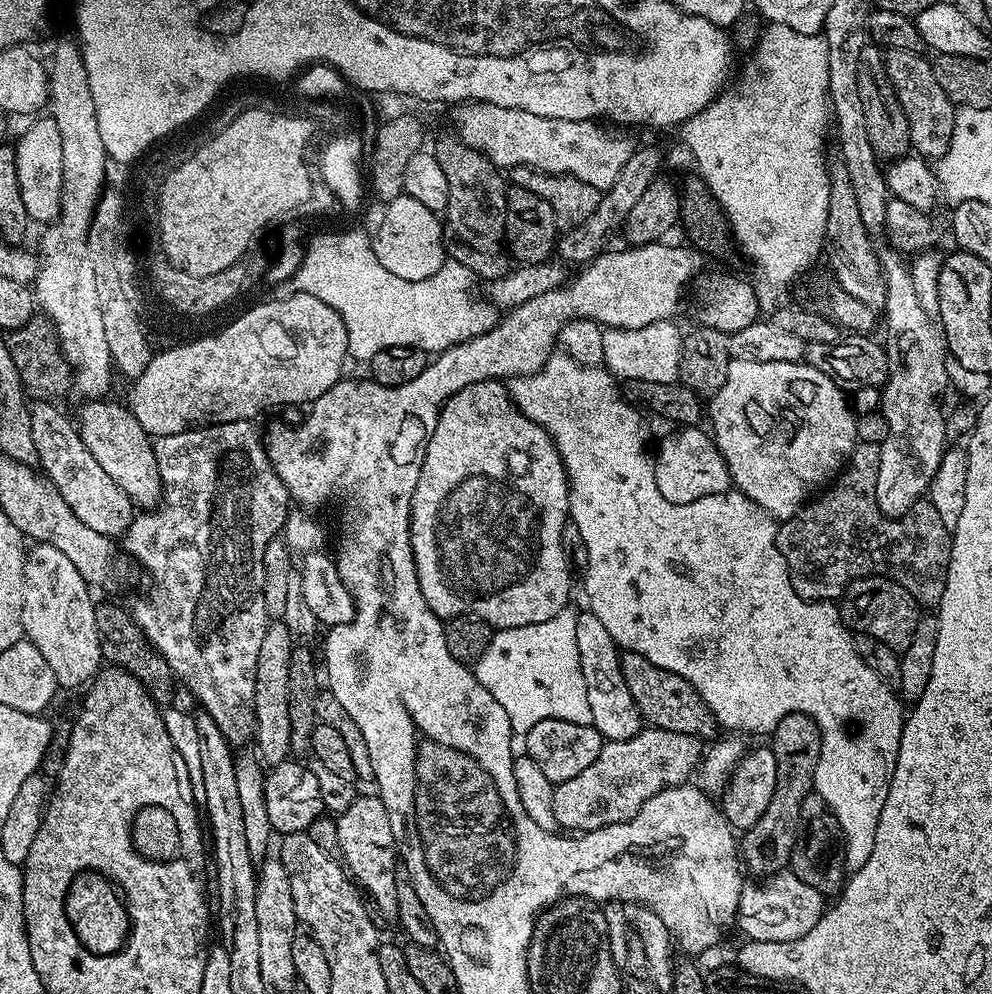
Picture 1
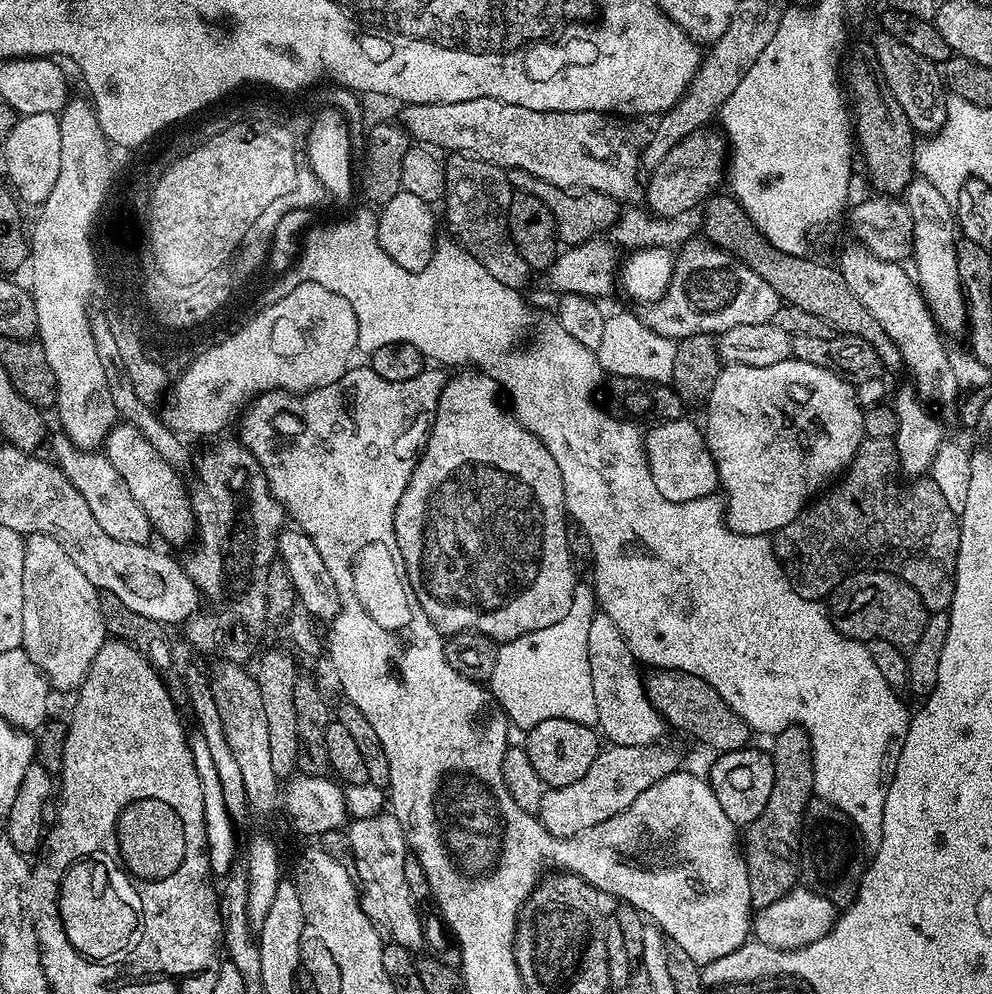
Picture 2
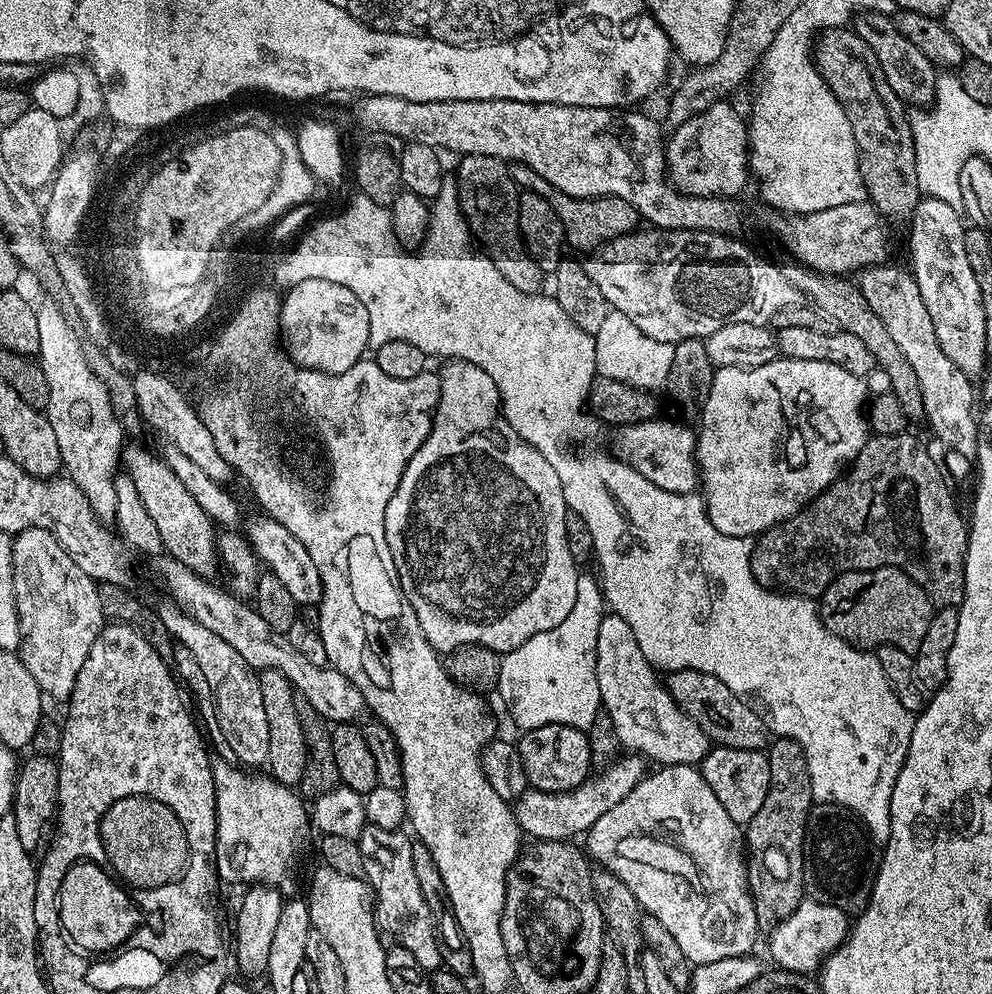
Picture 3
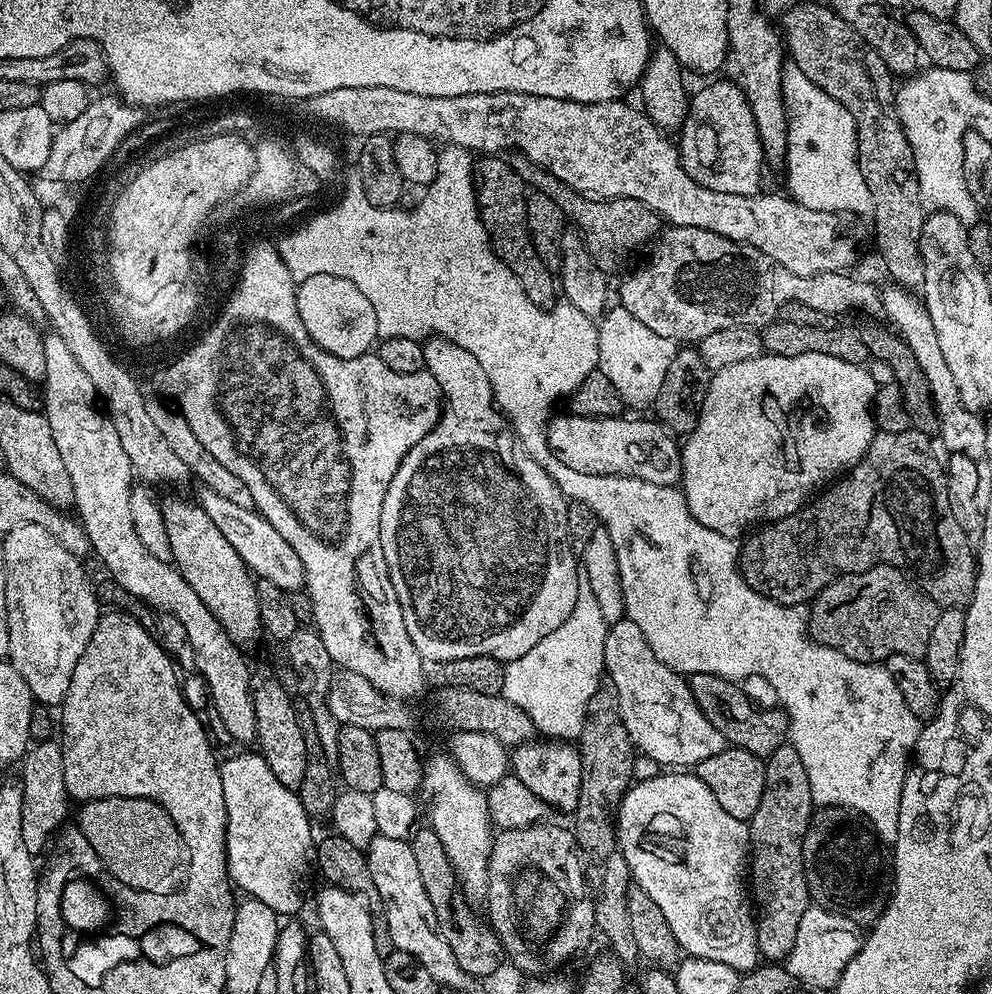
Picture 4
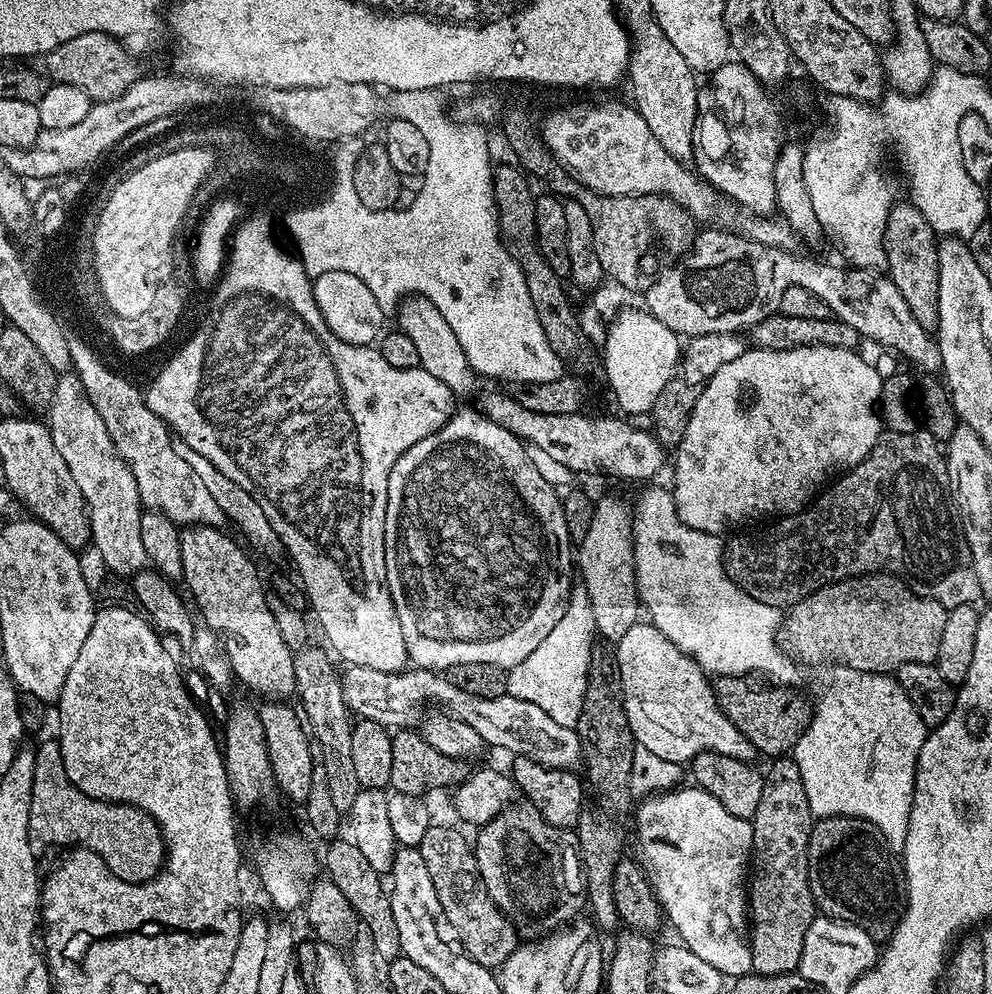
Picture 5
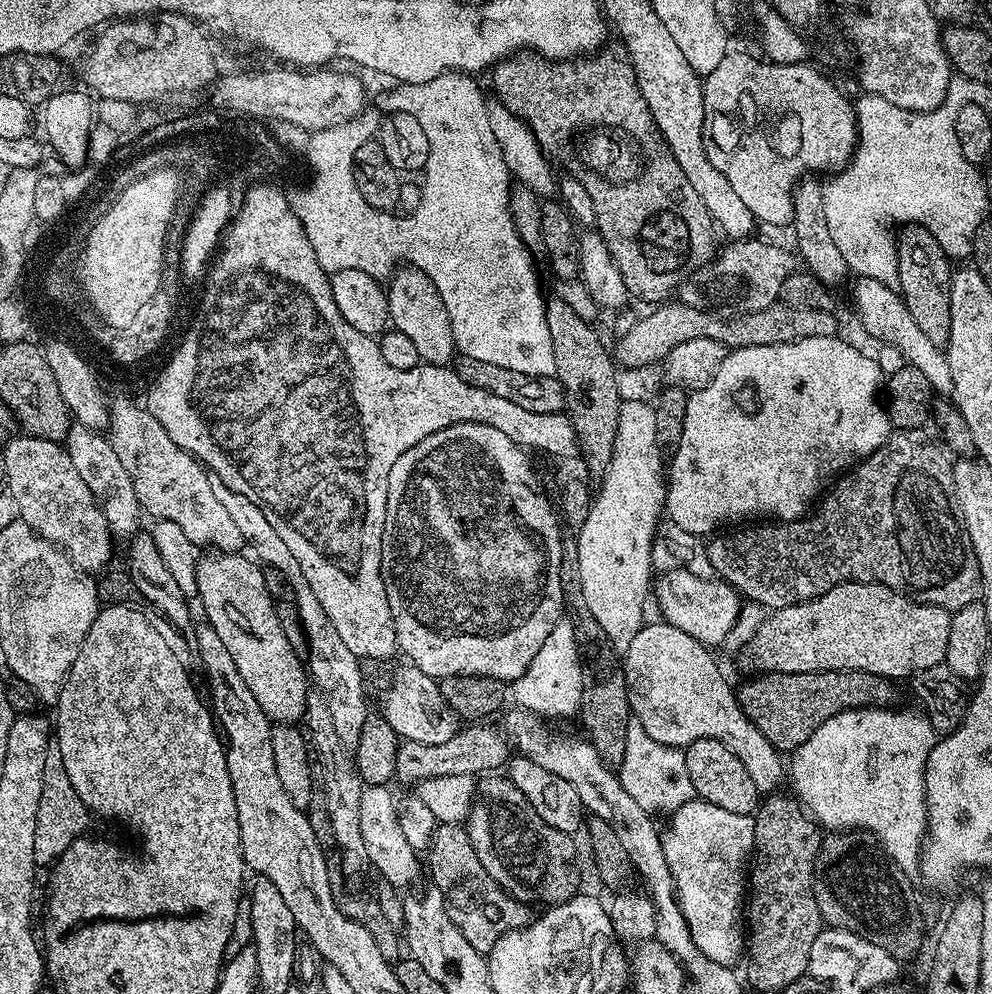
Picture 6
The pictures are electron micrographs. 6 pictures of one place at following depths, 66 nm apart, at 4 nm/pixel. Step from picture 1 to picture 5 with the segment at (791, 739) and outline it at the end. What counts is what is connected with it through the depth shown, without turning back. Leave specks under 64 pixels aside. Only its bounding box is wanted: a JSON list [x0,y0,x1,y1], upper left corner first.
[750,754,818,976]

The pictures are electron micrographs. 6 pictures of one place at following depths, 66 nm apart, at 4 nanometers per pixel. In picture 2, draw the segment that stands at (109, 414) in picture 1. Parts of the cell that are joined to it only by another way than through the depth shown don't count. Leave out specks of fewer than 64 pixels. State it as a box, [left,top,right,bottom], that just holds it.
[102,422,197,544]

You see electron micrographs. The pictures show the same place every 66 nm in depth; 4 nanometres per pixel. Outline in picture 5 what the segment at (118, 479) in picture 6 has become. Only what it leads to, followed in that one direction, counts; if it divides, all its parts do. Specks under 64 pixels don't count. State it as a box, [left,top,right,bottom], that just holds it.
[46,374,148,578]

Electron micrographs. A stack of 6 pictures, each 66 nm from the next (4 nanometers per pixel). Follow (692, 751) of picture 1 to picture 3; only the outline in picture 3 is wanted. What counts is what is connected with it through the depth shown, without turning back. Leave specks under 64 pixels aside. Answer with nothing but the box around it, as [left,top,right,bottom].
[514,754,646,841]

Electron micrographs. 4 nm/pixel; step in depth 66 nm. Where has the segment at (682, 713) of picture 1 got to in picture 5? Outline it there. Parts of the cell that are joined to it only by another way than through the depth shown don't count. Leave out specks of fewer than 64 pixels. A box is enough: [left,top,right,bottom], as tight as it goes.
[712,676,812,758]

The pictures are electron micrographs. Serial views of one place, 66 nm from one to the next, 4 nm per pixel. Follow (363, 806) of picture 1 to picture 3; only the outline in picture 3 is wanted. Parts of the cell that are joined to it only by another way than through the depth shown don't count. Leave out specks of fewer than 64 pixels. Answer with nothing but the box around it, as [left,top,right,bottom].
[358,827,442,970]

